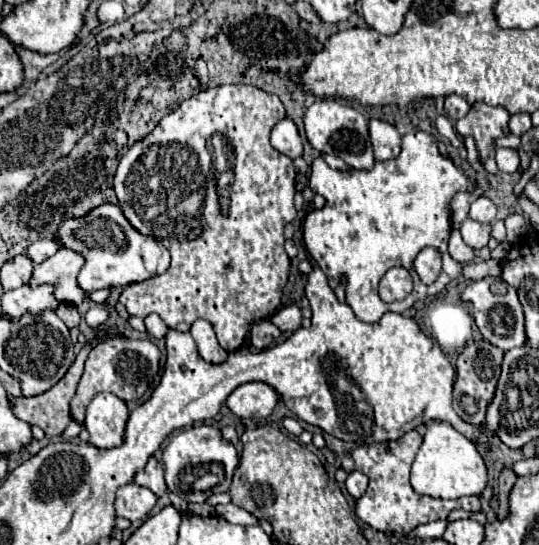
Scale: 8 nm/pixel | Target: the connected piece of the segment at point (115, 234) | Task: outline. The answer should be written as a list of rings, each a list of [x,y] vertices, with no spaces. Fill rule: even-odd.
[[[111,203],[95,207],[95,211],[89,211],[87,215],[83,215],[83,219],[65,219],[57,227],[55,237],[59,239],[61,247],[83,255],[85,265],[77,275],[77,285],[85,293],[93,293],[103,287],[125,287],[129,283],[137,283],[157,275],[157,265],[163,251],[161,243],[135,231],[125,219],[119,205]]]

